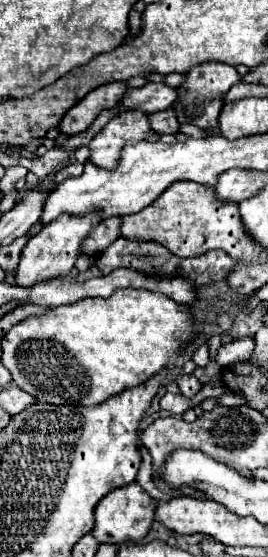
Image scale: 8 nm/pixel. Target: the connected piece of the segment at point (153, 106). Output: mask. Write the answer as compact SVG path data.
M150 81L140 89L130 89L118 107L120 109L144 109L144 113L156 113L156 111L168 109L176 101L176 97L178 97L176 87Z

